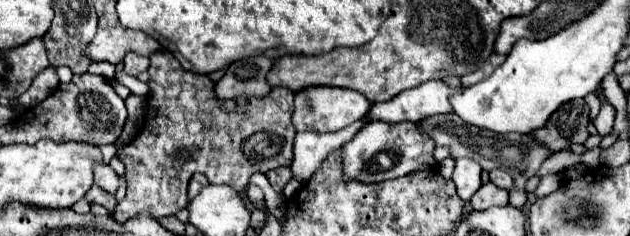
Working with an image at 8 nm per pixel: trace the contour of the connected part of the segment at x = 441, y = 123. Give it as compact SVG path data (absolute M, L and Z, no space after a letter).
M454 113L448 115L432 115L428 119L422 121L422 131L430 133L432 139L436 141L436 145L444 145L450 149L452 157L468 157L474 159L480 165L498 165L504 171L512 169L512 179L514 179L514 187L510 193L510 205L522 209L522 205L526 203L526 181L530 177L536 175L536 171L540 169L540 165L552 155L552 151L538 143L532 135L520 135L520 133L494 133L494 131L484 131L478 127L472 127L464 121L460 121Z

